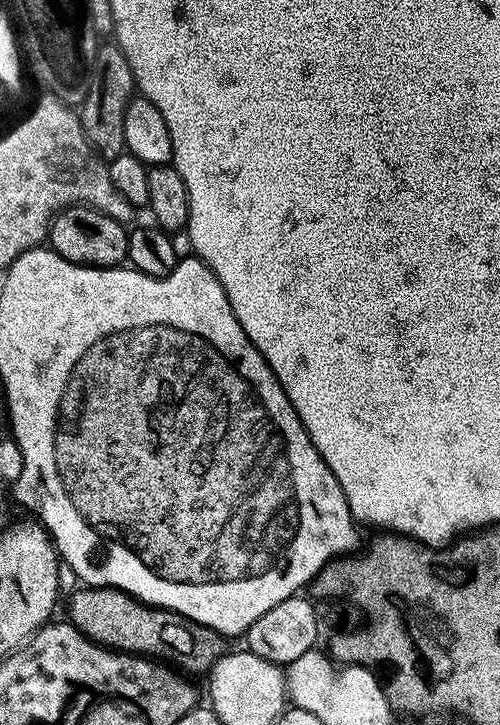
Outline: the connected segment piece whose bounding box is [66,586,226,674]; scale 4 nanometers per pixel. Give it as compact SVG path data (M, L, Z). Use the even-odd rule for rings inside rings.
M80 586L68 600L66 620L84 637L102 648L151 658L175 666L184 674L211 673L213 666L226 654L223 631L184 618L177 619L177 624L172 624L173 613L151 607L118 588Z

